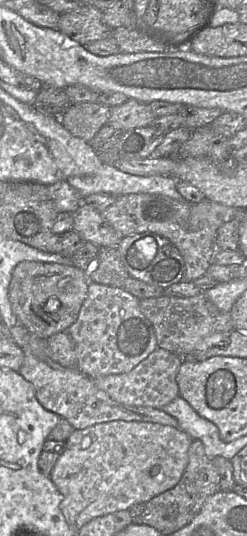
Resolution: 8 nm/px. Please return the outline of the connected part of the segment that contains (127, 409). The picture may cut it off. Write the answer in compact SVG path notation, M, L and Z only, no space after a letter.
M28 348L24 352L23 363L18 373L33 385L39 403L47 410L65 418L74 429L84 429L95 424L124 420L159 423L178 428L177 420L161 409L152 407L124 406L112 400L108 394L76 367L63 367L52 360L41 360Z

